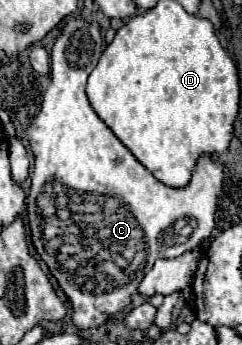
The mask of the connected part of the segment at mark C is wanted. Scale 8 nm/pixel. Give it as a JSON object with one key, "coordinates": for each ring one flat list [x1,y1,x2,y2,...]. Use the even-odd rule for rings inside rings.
{"coordinates":[[70,19,62,35,52,47,50,59,50,87,44,93,40,115,36,115,28,125,28,141,34,153,34,173,32,187,26,199,28,221,32,231,32,243,40,257,46,261,52,275,58,279,62,291,72,303,72,321,78,329,92,329,106,323,108,315,122,311,130,305,130,297,138,289,138,281,152,269,154,261,172,259,182,253,192,251,214,229,214,215,218,207,218,197,224,187,224,165,218,155,202,155,192,173,192,181,186,187,168,187,160,183,112,133,112,129,94,113,84,87,90,71,102,55,100,29,84,19],[78,189,94,189,100,193,78,193]]}

